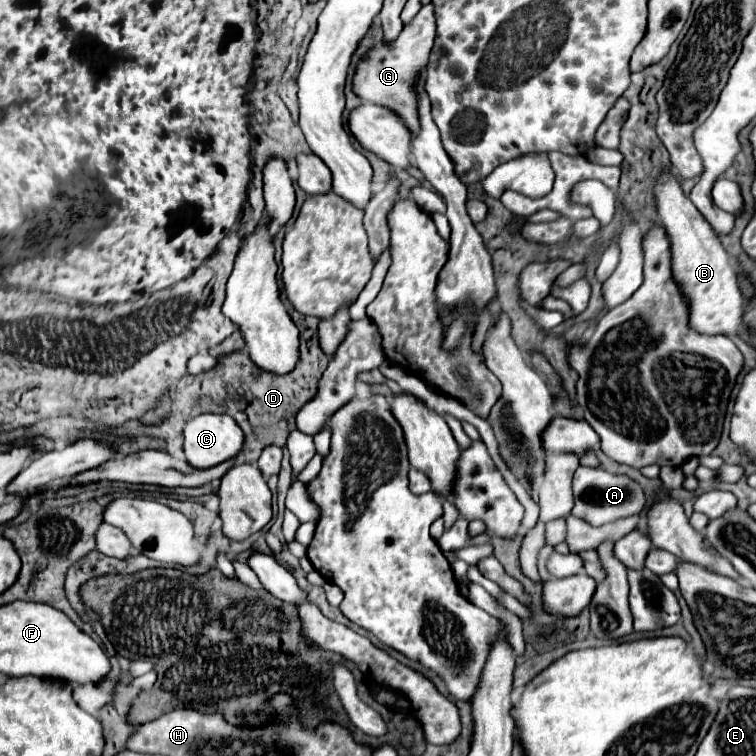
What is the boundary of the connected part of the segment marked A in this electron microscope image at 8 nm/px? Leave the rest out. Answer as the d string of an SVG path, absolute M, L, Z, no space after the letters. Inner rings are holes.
M579 465L573 475L573 495L575 495L575 509L573 517L587 521L593 527L629 517L629 515L641 515L647 507L647 497L641 485L627 477L627 475L613 475L599 467L583 467Z

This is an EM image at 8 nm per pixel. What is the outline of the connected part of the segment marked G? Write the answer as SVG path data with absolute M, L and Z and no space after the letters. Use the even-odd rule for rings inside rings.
M427 3L417 13L415 21L411 21L411 25L403 27L401 37L397 41L393 41L391 47L373 49L357 65L357 73L355 73L355 79L353 79L353 91L361 99L385 105L391 111L399 113L399 117L403 117L403 121L411 129L411 133L415 133L415 97L411 97L411 73L415 73L415 69L419 69L419 67L425 69L429 51L433 47L435 31L437 31L435 7L433 7L433 3Z

